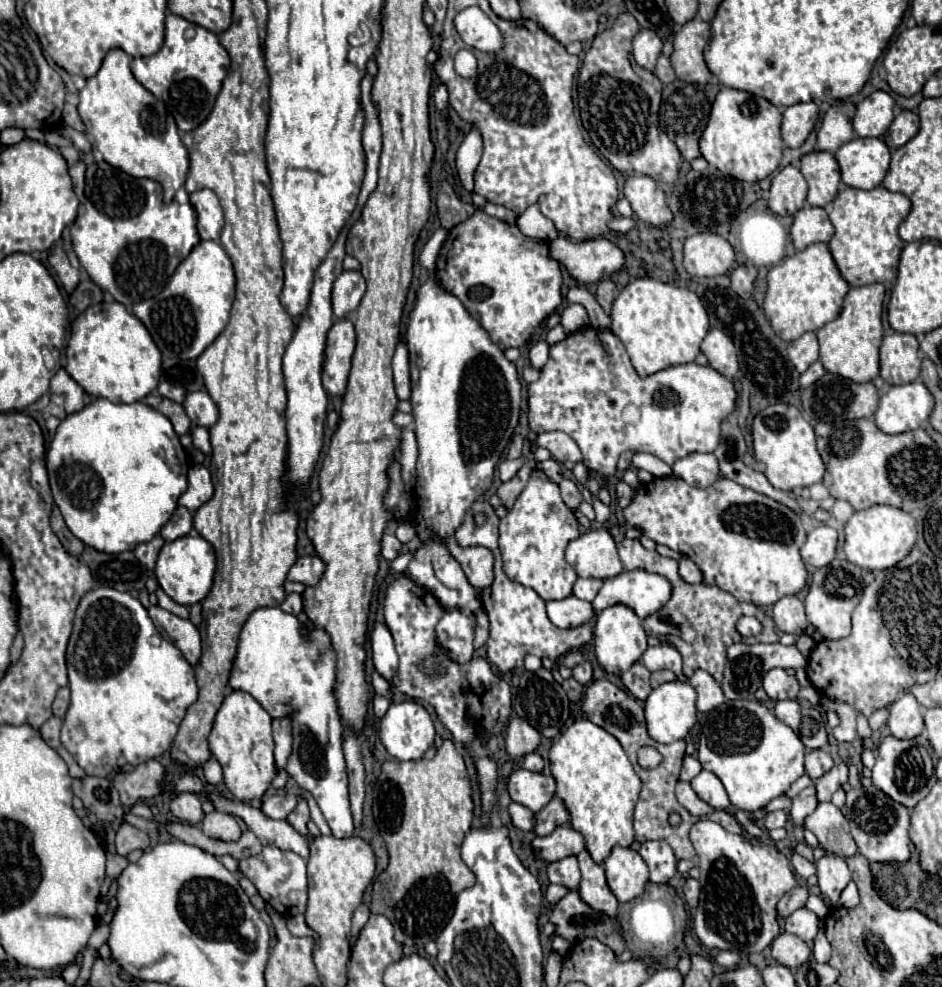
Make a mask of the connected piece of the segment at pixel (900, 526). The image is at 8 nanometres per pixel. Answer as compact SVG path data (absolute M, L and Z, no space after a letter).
M873 505L865 511L855 511L855 515L845 523L843 551L849 563L865 571L875 571L897 565L911 551L915 541L917 541L915 519L909 513L889 505Z

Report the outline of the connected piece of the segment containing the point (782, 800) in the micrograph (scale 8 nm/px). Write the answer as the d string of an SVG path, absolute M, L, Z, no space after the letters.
M781 795L771 800L764 808L752 812L751 815L754 819L760 819L764 818L768 813L779 809L789 812L791 809L791 805L792 800L789 799L786 795Z

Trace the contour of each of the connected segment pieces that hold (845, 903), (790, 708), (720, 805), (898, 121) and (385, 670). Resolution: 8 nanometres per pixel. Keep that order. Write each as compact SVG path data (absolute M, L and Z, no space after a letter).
M851 881L851 883L845 887L845 891L841 893L839 905L841 905L841 907L847 907L847 909L859 905L859 891L857 891L857 885L855 885L853 881Z
M777 701L775 715L779 721L789 725L793 731L799 731L801 725L801 707L797 701Z
M701 771L693 781L691 781L693 791L697 793L699 799L703 799L707 805L711 805L717 811L725 811L729 809L729 797L727 791L721 783L721 779L717 775L713 775L711 771Z
M899 111L899 113L901 115L895 117L895 121L891 123L889 131L883 137L883 141L887 143L889 149L903 147L919 131L919 117L917 117L917 113L913 113L913 111Z
M375 623L375 629L371 633L371 651L377 673L387 681L391 681L397 673L399 659L393 647L393 637L389 635L389 629L383 623Z

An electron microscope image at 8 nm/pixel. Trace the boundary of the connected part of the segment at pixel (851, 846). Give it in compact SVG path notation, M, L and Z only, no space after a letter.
M819 803L805 819L805 829L815 833L819 845L833 855L849 857L857 853L855 839L849 833L849 823L833 803Z

